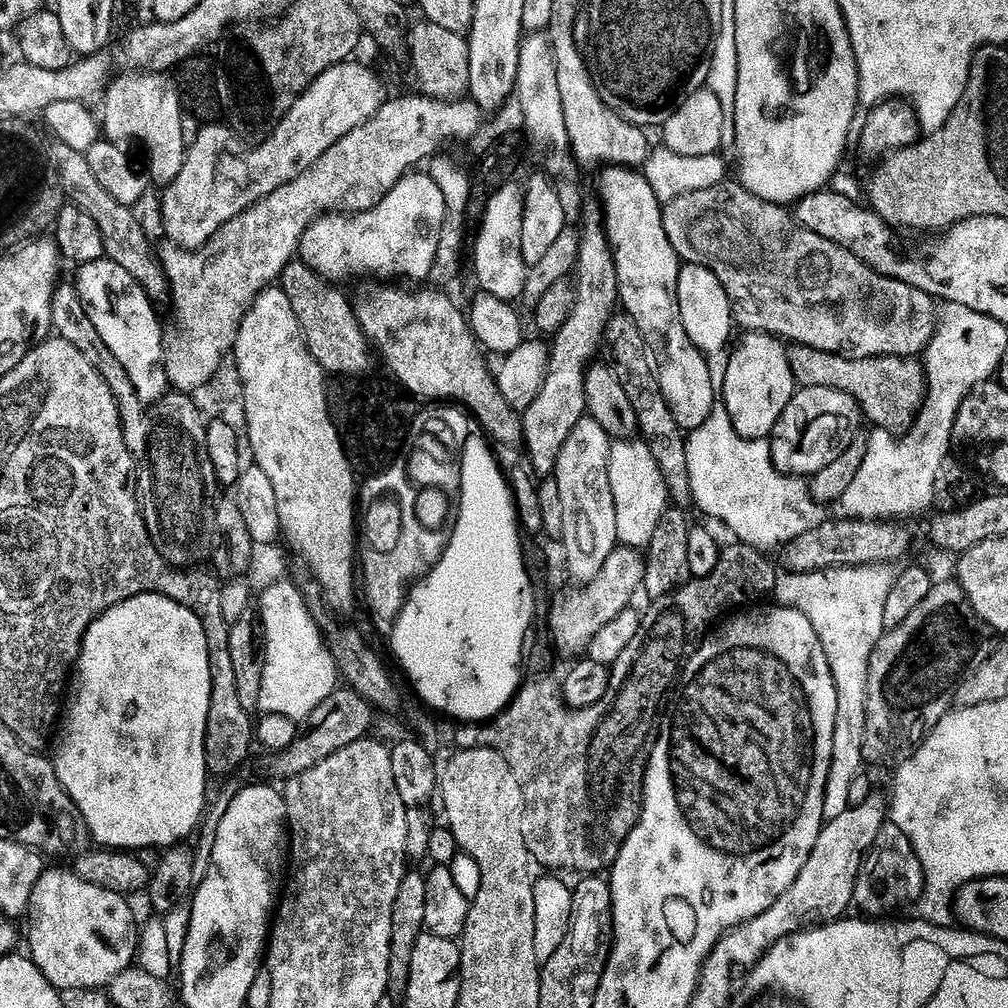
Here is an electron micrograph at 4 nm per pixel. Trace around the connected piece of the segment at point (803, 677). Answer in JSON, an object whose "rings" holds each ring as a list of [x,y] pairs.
{"rings":[[[768,602],[761,608],[754,607],[756,606],[744,606],[725,615],[718,627],[709,631],[695,645],[696,653],[689,658],[688,665],[684,668],[685,674],[688,678],[695,678],[709,662],[734,650],[765,652],[775,663],[777,660],[785,668],[783,671],[789,677],[792,675],[796,679],[797,686],[803,691],[803,703],[812,700],[808,712],[816,712],[816,720],[824,720],[824,724],[828,724],[835,717],[835,684],[814,626],[804,614],[794,608],[783,608],[775,602]]]}

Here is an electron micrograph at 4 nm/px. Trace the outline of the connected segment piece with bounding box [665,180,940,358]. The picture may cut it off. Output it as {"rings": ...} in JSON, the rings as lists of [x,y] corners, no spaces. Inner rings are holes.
{"rings":[[[725,180],[710,188],[686,191],[685,193],[676,196],[676,198],[670,199],[665,204],[669,208],[672,208],[672,206],[674,206],[676,202],[680,202],[680,200],[694,198],[694,196],[698,196],[698,194],[704,194],[704,190],[706,192],[714,192],[714,190],[718,190],[718,204],[716,204],[718,208],[714,208],[714,210],[708,210],[708,212],[700,214],[698,218],[694,218],[694,220],[688,224],[688,228],[686,228],[686,240],[688,240],[688,246],[692,248],[692,256],[688,256],[684,262],[702,265],[702,267],[710,269],[716,278],[718,278],[733,305],[733,321],[739,327],[742,325],[743,331],[767,333],[776,338],[784,339],[792,344],[802,344],[820,351],[828,351],[834,354],[847,354],[854,358],[874,356],[917,357],[924,352],[938,328],[940,317],[940,306],[933,296],[930,296],[927,293],[922,292],[922,290],[918,290],[918,288],[914,288],[902,281],[885,277],[872,271],[870,267],[858,260],[854,254],[834,243],[834,241],[830,241],[818,235],[818,233],[814,233],[814,231],[810,231],[809,229],[801,226],[792,214],[790,216],[787,213],[789,211],[783,205],[770,203],[770,201],[760,199],[745,189],[745,187],[740,185],[737,181]],[[826,304],[836,304],[836,312],[815,312],[818,308]]]}

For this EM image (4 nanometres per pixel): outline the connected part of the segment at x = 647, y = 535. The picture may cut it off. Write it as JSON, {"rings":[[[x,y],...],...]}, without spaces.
{"rings":[[[634,442],[612,444],[607,470],[616,508],[618,542],[637,550],[646,550],[656,531],[662,514],[669,507],[668,486],[660,480],[660,469],[648,452],[640,452]]]}

